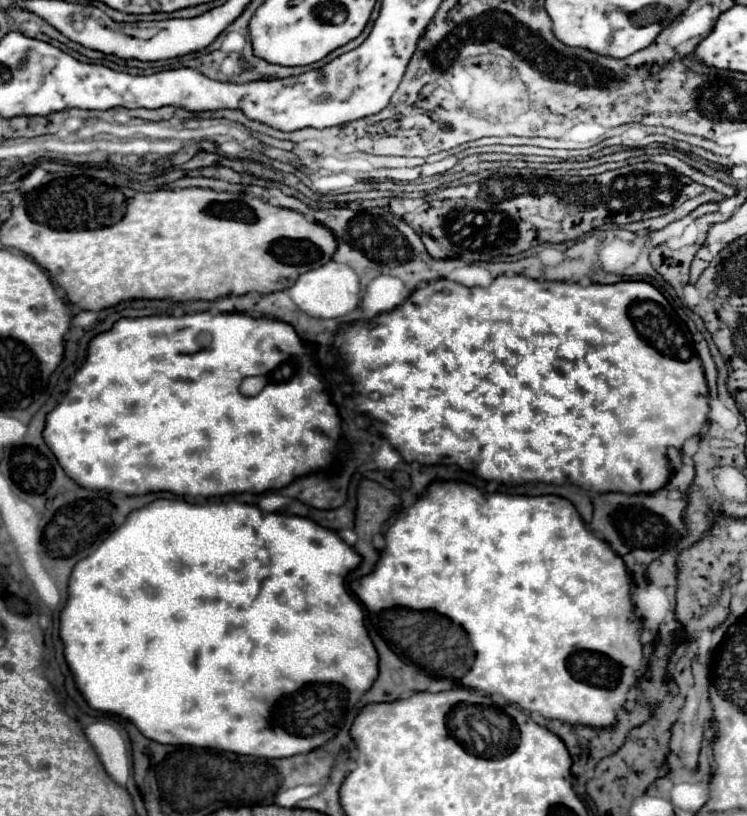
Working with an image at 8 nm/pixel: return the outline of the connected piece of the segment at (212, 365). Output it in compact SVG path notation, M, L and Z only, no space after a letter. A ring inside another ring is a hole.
M187 313L181 317L173 315L151 315L151 317L137 317L137 319L119 319L109 331L95 335L89 341L87 357L75 377L67 393L63 395L61 403L47 413L45 417L45 443L65 473L81 487L89 487L95 491L121 491L125 495L145 495L153 491L169 491L175 495L189 495L189 497L209 497L209 495L229 495L229 493L265 493L265 491L279 491L297 477L309 475L319 469L329 469L333 451L339 443L339 427L341 419L337 409L329 401L329 393L325 391L321 379L309 373L313 345L305 345L295 329L287 323L263 317L251 317L245 313ZM261 375L267 379L265 389L255 397L243 397L239 393L239 383L245 377Z

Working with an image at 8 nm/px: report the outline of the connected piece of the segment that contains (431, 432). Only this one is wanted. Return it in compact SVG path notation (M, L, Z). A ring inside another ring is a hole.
M499 275L489 287L463 287L449 279L437 279L425 287L417 287L403 305L389 313L381 313L377 319L365 323L347 325L335 335L333 353L345 363L345 375L351 377L355 391L363 395L357 401L357 411L373 421L377 431L401 453L405 461L417 461L423 465L455 463L461 469L471 469L485 481L577 483L595 493L653 493L661 489L671 475L667 469L667 447L681 449L689 437L699 435L707 425L705 395L709 395L709 391L701 363L693 351L691 333L675 315L667 299L645 281L621 281L615 285L591 283L583 287L577 283L537 281L525 275ZM373 391L377 391L381 399L371 401L369 393Z

